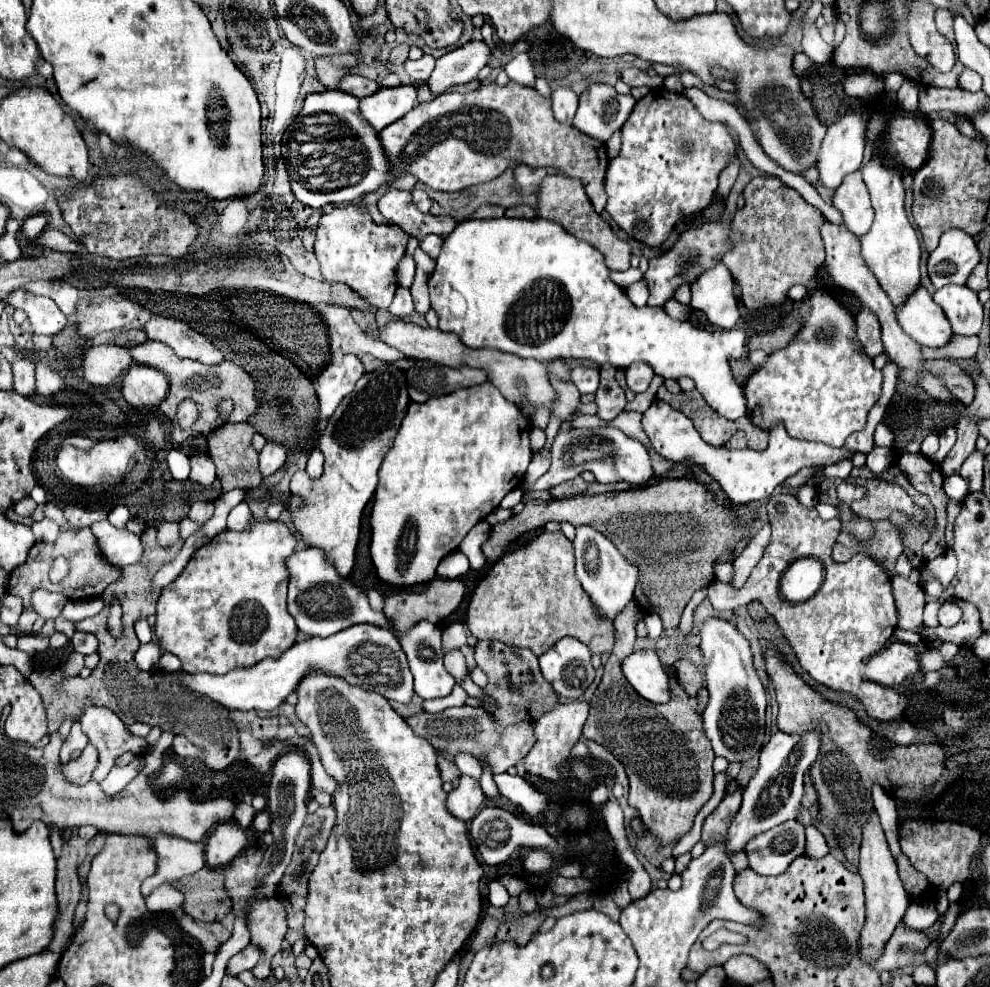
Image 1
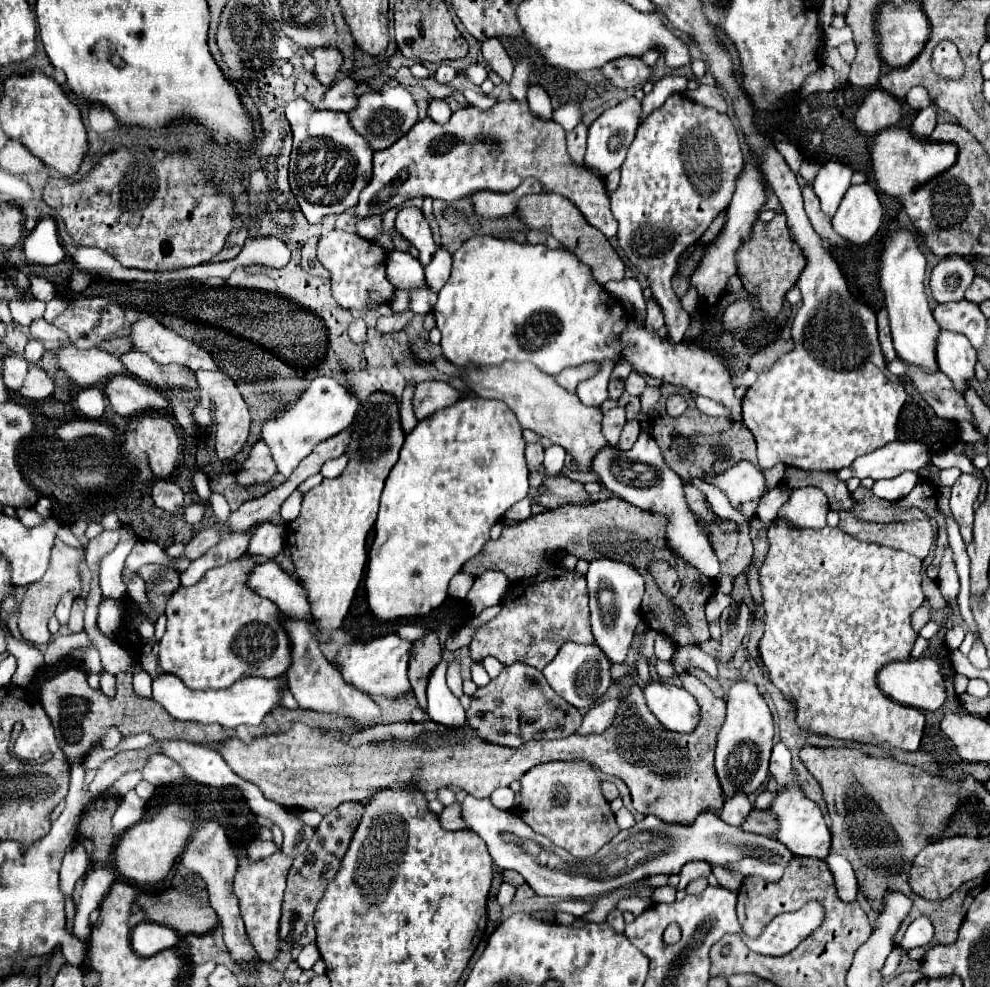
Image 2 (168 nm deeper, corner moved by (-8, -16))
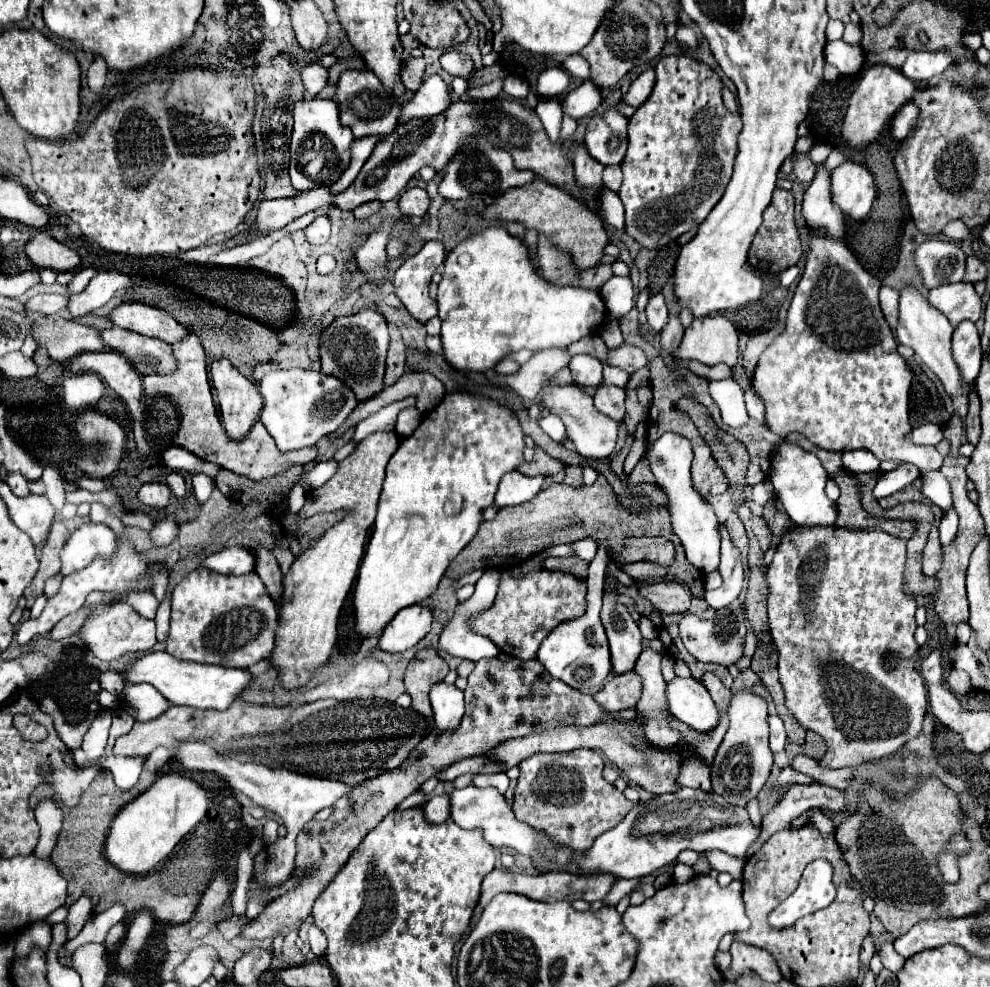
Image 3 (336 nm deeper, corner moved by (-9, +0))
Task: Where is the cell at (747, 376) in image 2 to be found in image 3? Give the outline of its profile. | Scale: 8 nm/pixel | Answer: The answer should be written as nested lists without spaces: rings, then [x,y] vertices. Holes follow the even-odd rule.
[[[721,315],[694,318],[692,324],[684,331],[680,348],[672,356],[682,360],[698,360],[706,366],[714,366],[720,362],[734,366],[738,360],[738,332],[734,324]]]

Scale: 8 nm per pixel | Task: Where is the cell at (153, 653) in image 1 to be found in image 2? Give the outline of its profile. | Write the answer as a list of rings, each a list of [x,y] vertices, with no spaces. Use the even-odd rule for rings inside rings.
[[[145,670],[137,672],[137,674],[133,676],[133,688],[135,688],[135,692],[137,692],[139,696],[149,698],[149,696],[151,696],[151,676],[149,676]]]

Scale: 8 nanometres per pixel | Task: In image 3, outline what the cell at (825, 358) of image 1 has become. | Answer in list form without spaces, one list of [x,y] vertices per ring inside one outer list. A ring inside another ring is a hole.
[[[810,230],[808,240],[810,252],[806,256],[804,276],[788,308],[786,330],[762,352],[752,376],[754,390],[766,402],[768,428],[778,436],[800,432],[816,446],[832,452],[866,448],[880,460],[910,462],[920,470],[920,474],[938,470],[942,466],[938,450],[934,446],[910,444],[908,440],[912,432],[908,422],[912,372],[908,370],[904,358],[896,352],[898,342],[882,316],[878,304],[878,290],[882,286],[880,280],[858,262],[844,242],[810,234]]]

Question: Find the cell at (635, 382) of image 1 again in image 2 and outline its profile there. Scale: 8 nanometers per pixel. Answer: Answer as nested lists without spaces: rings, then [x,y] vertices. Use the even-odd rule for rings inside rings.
[[[631,372],[629,378],[625,380],[625,390],[631,394],[631,396],[641,396],[643,390],[645,390],[645,376],[643,374],[637,374],[637,372]]]

